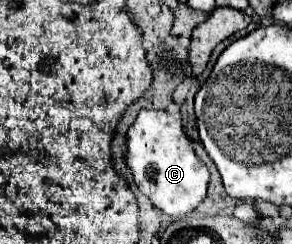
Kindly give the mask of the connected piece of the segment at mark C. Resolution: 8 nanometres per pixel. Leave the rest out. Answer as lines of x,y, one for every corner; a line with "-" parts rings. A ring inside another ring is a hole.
142,109
128,129
126,163
132,169
136,187
156,209
170,217
186,217
206,199
210,171
194,153
192,143
184,133
180,113

